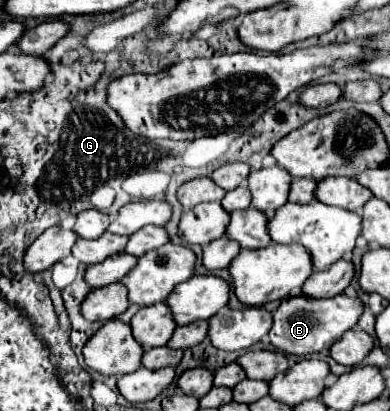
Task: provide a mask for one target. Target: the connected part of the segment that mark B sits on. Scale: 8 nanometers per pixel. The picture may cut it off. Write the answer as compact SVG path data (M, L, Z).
M336 295L330 299L312 299L312 297L290 297L280 303L274 313L274 327L270 329L270 343L292 355L310 355L334 345L348 329L352 329L362 315L362 301L346 295Z

